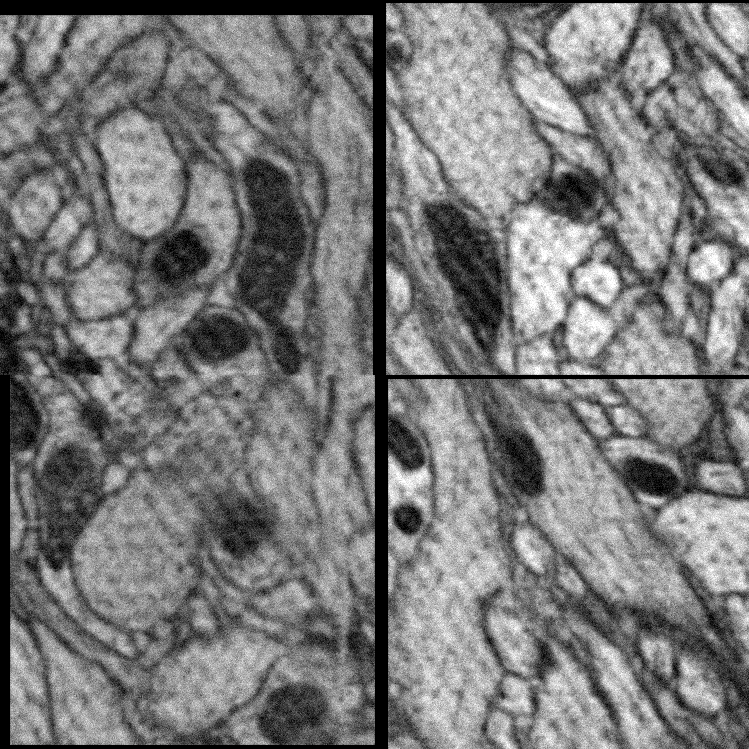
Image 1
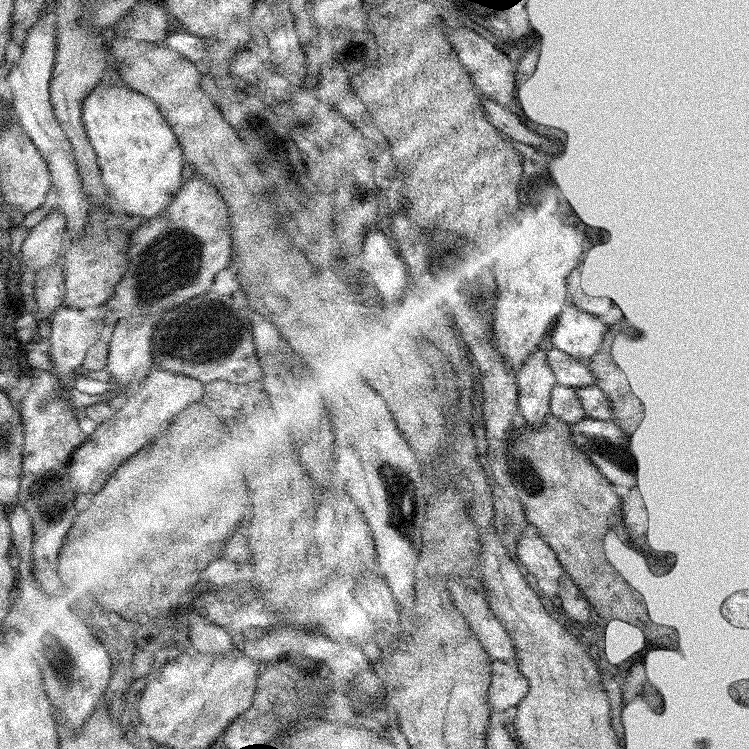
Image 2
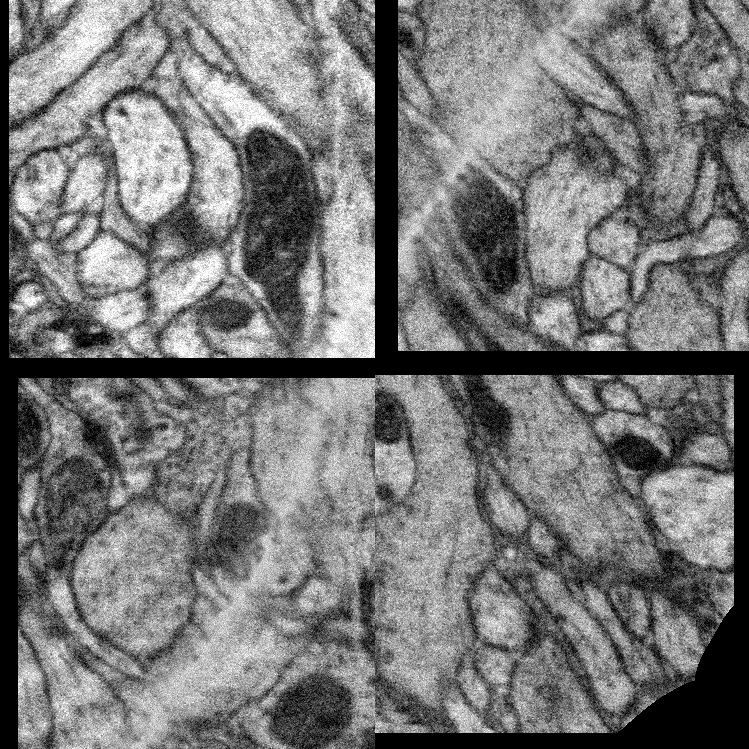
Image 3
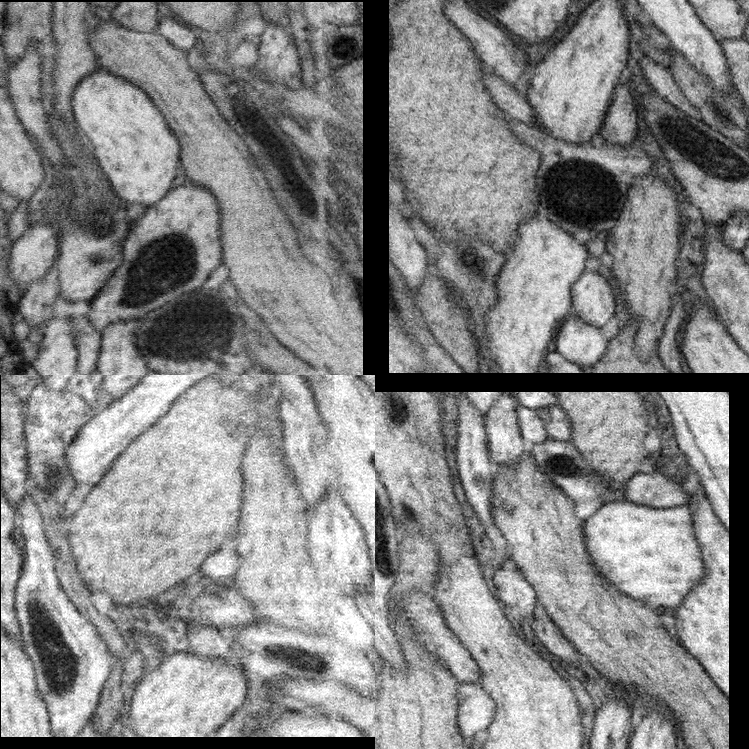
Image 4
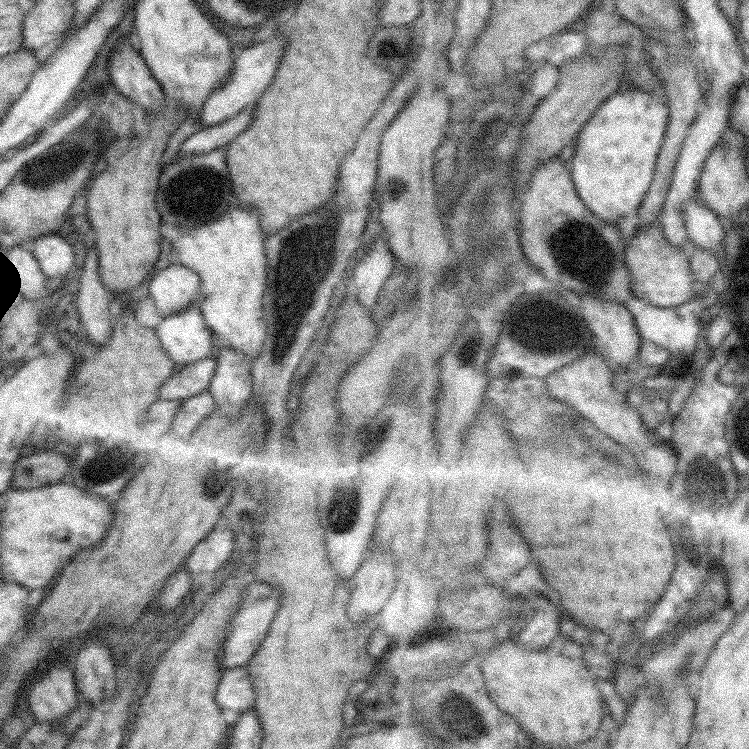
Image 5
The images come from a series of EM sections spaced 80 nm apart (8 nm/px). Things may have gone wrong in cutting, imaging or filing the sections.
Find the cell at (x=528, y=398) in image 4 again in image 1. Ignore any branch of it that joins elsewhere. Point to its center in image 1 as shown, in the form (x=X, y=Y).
(x=593, y=384)

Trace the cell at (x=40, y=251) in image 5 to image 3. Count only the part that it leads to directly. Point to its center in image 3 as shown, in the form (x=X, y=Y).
(x=719, y=235)

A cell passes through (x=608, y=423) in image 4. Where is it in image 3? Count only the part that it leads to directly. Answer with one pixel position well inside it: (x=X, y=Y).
(x=669, y=328)

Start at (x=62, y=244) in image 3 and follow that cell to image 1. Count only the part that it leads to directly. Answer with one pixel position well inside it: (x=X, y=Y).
(x=81, y=251)

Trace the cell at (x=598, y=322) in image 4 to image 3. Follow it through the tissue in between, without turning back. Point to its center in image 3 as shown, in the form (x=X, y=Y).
(x=620, y=243)

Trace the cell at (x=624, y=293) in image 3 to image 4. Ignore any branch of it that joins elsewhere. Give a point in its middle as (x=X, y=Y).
(x=580, y=342)

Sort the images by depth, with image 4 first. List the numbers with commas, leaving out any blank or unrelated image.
4, 2, 5, 1, 3

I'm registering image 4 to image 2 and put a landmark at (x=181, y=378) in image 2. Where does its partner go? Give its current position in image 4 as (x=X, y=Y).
(x=176, y=374)

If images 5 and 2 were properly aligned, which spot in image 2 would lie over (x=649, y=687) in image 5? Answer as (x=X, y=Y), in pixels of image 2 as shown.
(x=94, y=682)

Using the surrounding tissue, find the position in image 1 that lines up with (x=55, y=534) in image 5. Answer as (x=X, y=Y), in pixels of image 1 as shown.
(x=694, y=540)

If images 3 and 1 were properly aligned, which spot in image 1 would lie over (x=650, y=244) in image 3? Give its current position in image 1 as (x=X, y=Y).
(x=634, y=277)

